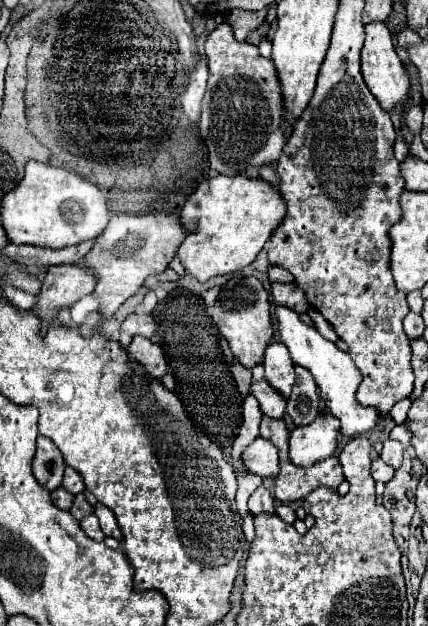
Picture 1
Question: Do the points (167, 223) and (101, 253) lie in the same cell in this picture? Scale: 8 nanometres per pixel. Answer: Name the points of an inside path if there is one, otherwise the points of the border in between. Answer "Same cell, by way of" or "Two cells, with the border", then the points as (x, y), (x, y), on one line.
Same cell, by way of (139, 254)

